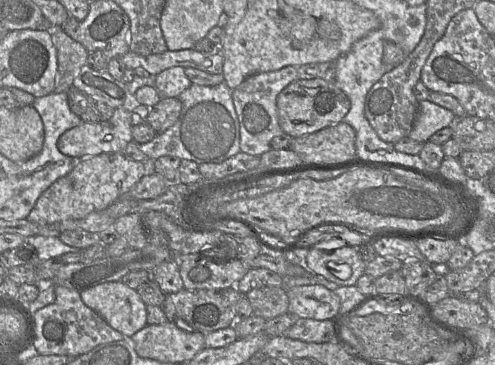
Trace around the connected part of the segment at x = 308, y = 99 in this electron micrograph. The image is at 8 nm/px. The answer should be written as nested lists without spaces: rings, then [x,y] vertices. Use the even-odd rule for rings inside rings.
[[[322,78],[298,79],[280,92],[277,109],[282,131],[292,138],[299,138],[343,121],[350,109],[350,102],[334,82]]]

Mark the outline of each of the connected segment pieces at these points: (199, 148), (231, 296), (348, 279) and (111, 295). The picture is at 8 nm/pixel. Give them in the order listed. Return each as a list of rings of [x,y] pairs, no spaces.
[[[225,81],[216,86],[192,83],[179,96],[182,110],[176,123],[154,139],[139,145],[139,149],[155,160],[161,156],[175,156],[181,160],[202,163],[222,163],[240,149],[240,125],[232,92]]]
[[[236,286],[220,290],[187,290],[183,288],[178,292],[167,294],[162,308],[169,322],[175,322],[176,319],[182,318],[195,331],[206,335],[219,329],[234,326],[241,298],[242,294]]]
[[[345,245],[332,251],[312,247],[304,252],[305,268],[338,286],[353,286],[365,273],[366,263],[360,251]]]
[[[122,281],[106,282],[80,292],[84,304],[113,329],[131,338],[147,323],[146,304],[137,290]]]

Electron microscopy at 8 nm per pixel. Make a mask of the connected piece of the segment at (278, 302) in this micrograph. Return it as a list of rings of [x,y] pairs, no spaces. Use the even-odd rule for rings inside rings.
[[[262,287],[245,295],[250,301],[254,315],[270,320],[289,311],[289,297],[284,287]]]

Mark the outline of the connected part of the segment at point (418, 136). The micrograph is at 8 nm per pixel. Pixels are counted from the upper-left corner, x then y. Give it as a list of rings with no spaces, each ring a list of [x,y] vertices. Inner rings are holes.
[[[429,100],[419,102],[419,107],[409,138],[425,143],[438,130],[445,128],[454,120],[453,112]]]

